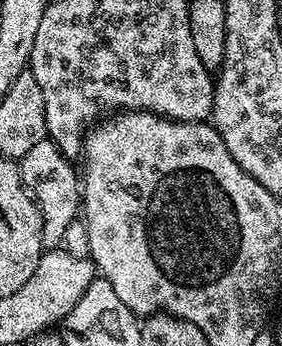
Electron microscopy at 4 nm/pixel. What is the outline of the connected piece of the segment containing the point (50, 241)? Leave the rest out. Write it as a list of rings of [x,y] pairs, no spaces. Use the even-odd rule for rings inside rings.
[[[47,136],[18,159],[18,165],[22,184],[40,209],[40,241],[48,248],[59,247],[82,210],[82,182],[77,169],[75,172],[73,163]]]

